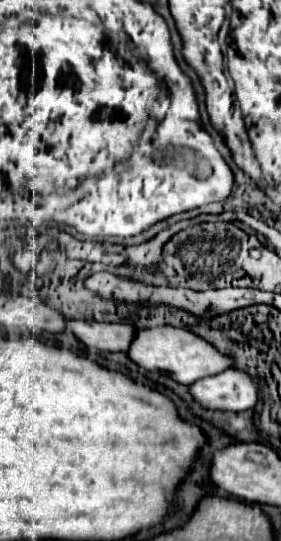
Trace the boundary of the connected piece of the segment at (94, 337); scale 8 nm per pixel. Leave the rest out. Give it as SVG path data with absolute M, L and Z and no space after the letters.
M70 321L70 333L74 333L88 347L96 347L102 351L128 351L130 343L136 337L136 329L126 323L98 323L98 321Z

